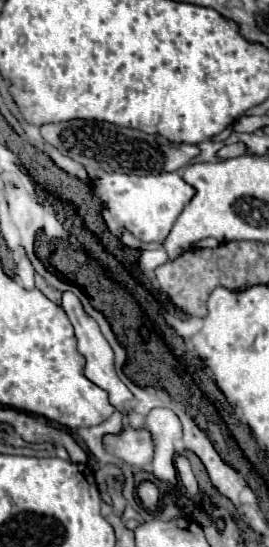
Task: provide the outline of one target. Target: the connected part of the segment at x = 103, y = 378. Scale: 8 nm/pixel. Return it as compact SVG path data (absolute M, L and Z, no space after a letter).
M63 292L61 294L61 306L63 306L63 310L65 310L65 314L67 314L67 318L71 320L71 324L73 324L73 328L75 328L75 336L77 336L77 342L79 342L79 352L85 356L85 360L87 360L87 366L85 366L85 376L91 380L91 382L95 382L97 386L101 386L103 390L107 390L109 392L109 400L111 400L111 404L117 408L117 410L121 410L121 412L127 412L127 400L131 400L131 392L129 392L129 388L119 380L119 376L115 374L115 360L113 360L113 350L111 350L111 346L109 346L109 342L105 340L105 336L101 334L101 330L99 330L99 326L97 326L97 322L91 318L91 316L87 316L87 312L83 310L83 304L81 304L81 300L73 294L73 292Z

